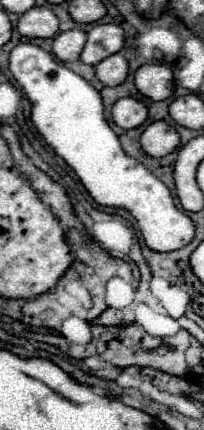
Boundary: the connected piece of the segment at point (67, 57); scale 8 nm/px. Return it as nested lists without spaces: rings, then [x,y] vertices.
[[[72,29],[66,33],[58,33],[54,37],[52,49],[60,61],[78,61],[84,45],[86,45],[86,33],[82,29]]]

